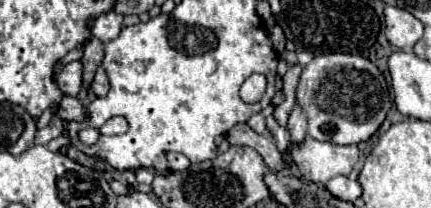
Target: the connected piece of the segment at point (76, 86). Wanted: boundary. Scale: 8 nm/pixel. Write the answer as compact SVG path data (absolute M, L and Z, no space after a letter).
M73 61L63 67L63 71L57 79L57 85L65 95L75 97L81 91L81 81L83 81L83 65L81 65L81 61Z

